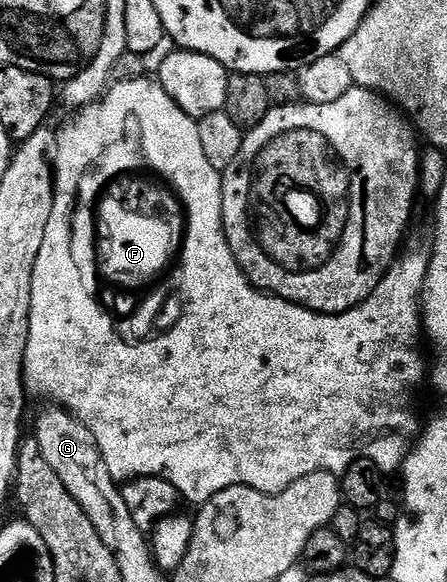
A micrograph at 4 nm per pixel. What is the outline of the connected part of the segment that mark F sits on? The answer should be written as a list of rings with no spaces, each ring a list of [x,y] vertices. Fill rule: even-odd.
[[[133,79],[129,81],[119,81],[111,84],[106,92],[102,94],[100,100],[93,104],[87,105],[85,109],[77,110],[74,125],[66,125],[56,137],[56,173],[66,186],[59,188],[56,193],[57,200],[62,201],[66,205],[70,205],[70,209],[74,214],[70,217],[70,225],[66,225],[59,231],[58,237],[46,236],[44,239],[44,247],[40,247],[40,255],[36,255],[36,267],[32,271],[32,311],[30,312],[30,326],[28,327],[28,347],[26,348],[26,364],[24,366],[24,381],[31,390],[34,389],[38,393],[43,393],[46,397],[51,397],[51,402],[61,403],[69,412],[84,425],[90,426],[94,431],[94,438],[98,444],[98,450],[102,452],[104,463],[108,467],[108,471],[114,476],[114,480],[119,483],[134,480],[135,477],[159,477],[168,483],[172,483],[172,487],[176,487],[179,498],[183,502],[191,501],[194,507],[202,506],[205,501],[212,499],[212,495],[216,495],[220,491],[224,491],[228,487],[252,487],[261,493],[278,493],[281,489],[287,489],[292,483],[296,483],[296,479],[304,479],[304,475],[312,475],[316,471],[328,471],[341,475],[344,470],[353,461],[359,461],[360,458],[368,459],[374,464],[377,469],[382,470],[383,474],[390,475],[390,472],[401,470],[402,461],[410,452],[419,432],[420,421],[418,425],[418,417],[414,414],[414,392],[418,389],[418,384],[422,381],[422,376],[427,376],[428,365],[422,362],[422,357],[417,353],[418,336],[423,336],[422,328],[422,311],[420,308],[420,298],[422,296],[422,281],[426,278],[427,268],[430,266],[429,252],[414,249],[411,253],[403,252],[401,256],[391,265],[389,271],[384,275],[384,279],[380,279],[380,283],[376,287],[376,291],[372,291],[372,295],[368,295],[368,299],[364,299],[355,309],[349,309],[346,313],[328,313],[319,315],[313,313],[311,309],[305,309],[302,305],[294,305],[290,301],[285,301],[279,297],[271,297],[270,294],[262,292],[261,289],[255,289],[252,282],[242,273],[242,268],[236,263],[236,259],[232,255],[232,251],[228,247],[228,239],[224,232],[224,223],[222,222],[222,173],[216,167],[212,167],[212,163],[208,163],[208,159],[204,159],[204,147],[200,144],[200,131],[198,130],[198,121],[193,117],[189,117],[184,110],[181,109],[173,101],[171,97],[163,91],[162,86],[157,80],[140,81],[141,79]],[[126,117],[138,117],[138,137],[120,137],[120,139],[106,139],[106,129],[110,129],[110,133],[126,133]]]

